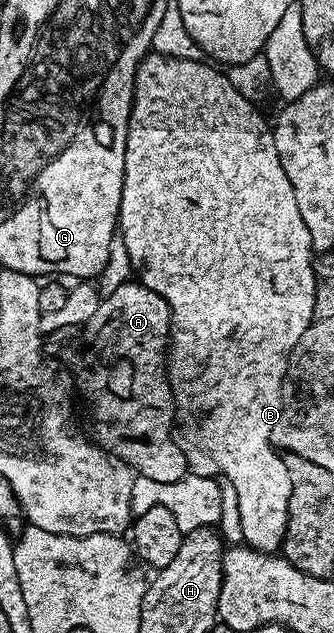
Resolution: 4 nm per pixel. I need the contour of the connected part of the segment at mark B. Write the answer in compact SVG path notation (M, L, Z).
M149 53L145 55L144 60L140 62L140 67L136 71L136 88L132 94L132 112L128 122L128 132L126 133L126 157L124 158L124 184L122 185L122 201L120 202L120 217L118 220L118 230L122 233L122 238L126 243L126 250L130 255L130 265L135 278L146 285L146 289L154 289L158 297L166 301L166 305L172 310L172 322L175 330L180 331L186 338L192 342L192 351L196 354L196 359L200 362L200 379L204 382L204 411L208 414L208 423L212 426L212 431L216 434L219 450L224 456L223 478L226 478L234 485L235 492L238 493L239 516L242 521L242 533L244 534L244 543L254 548L256 551L265 551L267 553L276 553L281 550L288 524L288 506L290 505L290 493L292 492L292 481L294 478L294 467L288 464L288 459L284 456L284 450L296 439L296 414L298 416L302 411L302 399L296 396L296 383L292 380L292 354L300 347L300 342L309 338L310 332L314 327L314 269L312 261L314 252L310 233L306 229L306 221L302 221L302 213L298 213L298 201L294 201L294 189L290 185L290 177L286 177L286 169L282 169L278 149L274 145L272 136L272 127L256 112L257 104L251 99L242 97L234 85L230 85L227 74L223 70L217 69L211 62L201 61L200 59L176 59L169 55L159 55Z

